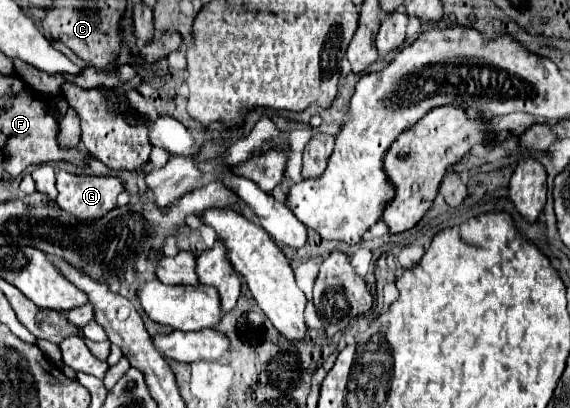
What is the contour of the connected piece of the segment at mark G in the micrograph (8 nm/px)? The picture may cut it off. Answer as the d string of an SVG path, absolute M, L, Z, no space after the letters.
M60 170L56 174L56 190L56 204L88 226L116 208L116 198L124 184L112 176L74 176Z

